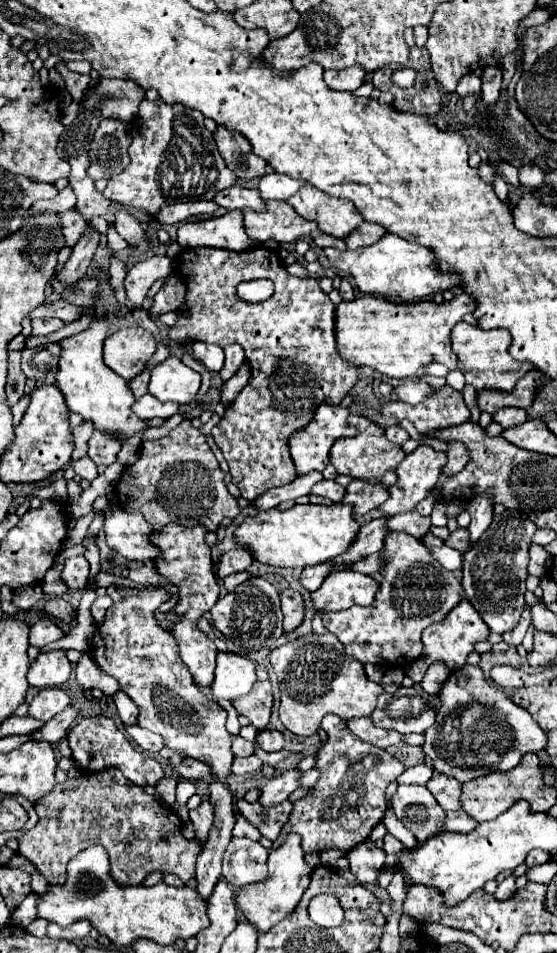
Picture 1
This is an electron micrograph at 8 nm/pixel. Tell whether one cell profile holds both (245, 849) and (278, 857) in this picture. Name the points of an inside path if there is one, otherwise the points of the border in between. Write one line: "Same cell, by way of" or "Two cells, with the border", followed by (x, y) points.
Two cells, with the border (235, 890), (266, 880), (268, 876), (266, 861), (268, 861), (269, 851)

